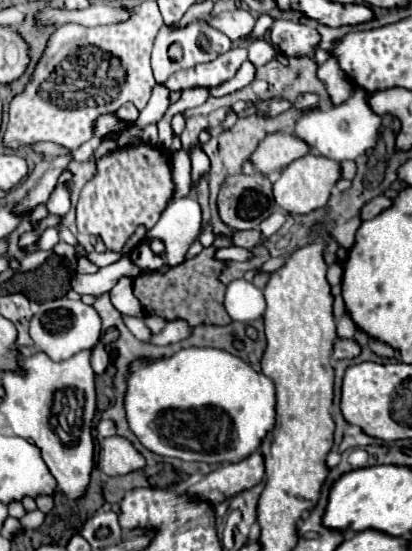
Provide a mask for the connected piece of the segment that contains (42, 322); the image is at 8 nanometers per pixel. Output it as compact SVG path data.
M67 297L45 301L39 305L39 311L31 319L31 339L35 345L47 353L53 361L63 361L69 359L71 355L91 349L99 343L101 337L101 317L99 313L91 307L85 305L83 301L73 301Z

